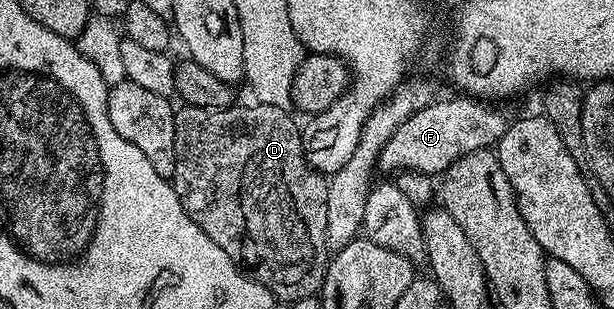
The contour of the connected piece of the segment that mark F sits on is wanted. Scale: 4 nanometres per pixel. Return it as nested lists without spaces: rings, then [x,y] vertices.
[[[473,97],[461,98],[439,98],[408,117],[384,145],[378,157],[377,170],[391,173],[415,171],[438,177],[456,161],[460,161],[460,157],[493,148],[510,126],[511,116],[506,116],[498,108],[501,106],[493,102]]]

